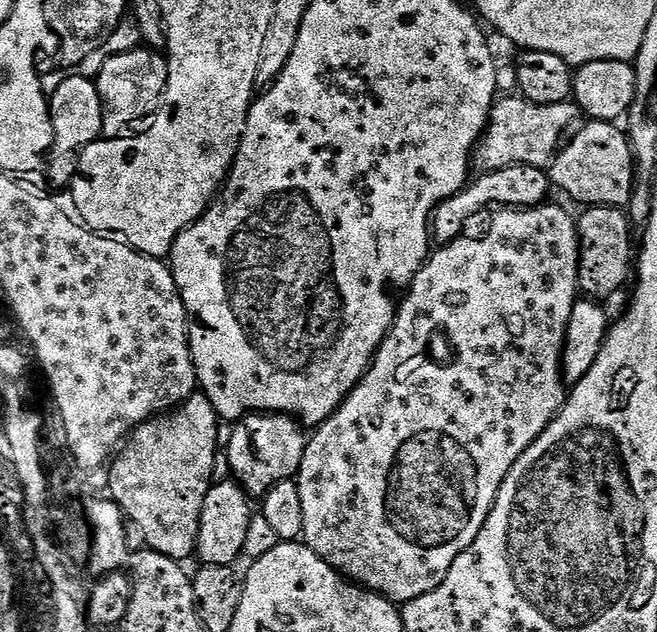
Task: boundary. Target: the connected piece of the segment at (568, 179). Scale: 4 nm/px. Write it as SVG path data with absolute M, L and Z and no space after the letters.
M594 118L594 121L586 123L584 126L579 125L573 134L567 139L567 142L557 153L556 168L558 177L553 177L553 185L567 191L573 192L573 195L583 202L589 198L591 193L601 193L612 183L621 184L623 188L632 188L636 177L636 166L634 163L633 147L629 135L624 133L614 124L613 121L602 118Z

